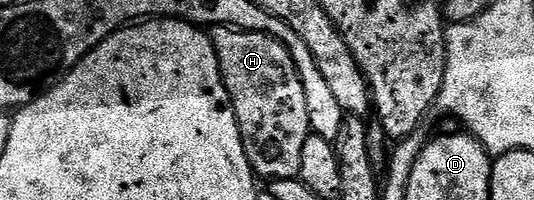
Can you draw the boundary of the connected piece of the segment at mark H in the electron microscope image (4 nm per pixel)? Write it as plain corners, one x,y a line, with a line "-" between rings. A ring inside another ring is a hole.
216,26
211,29
212,45
218,54
218,66
222,82
228,91
232,109
238,122
238,130
244,139
244,152
253,169
268,168
268,176
274,180
297,178
302,166
302,146
310,135
310,114
306,110
306,90
302,90
302,78
296,69
288,48
265,32
243,32
240,28

